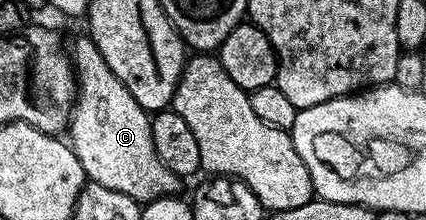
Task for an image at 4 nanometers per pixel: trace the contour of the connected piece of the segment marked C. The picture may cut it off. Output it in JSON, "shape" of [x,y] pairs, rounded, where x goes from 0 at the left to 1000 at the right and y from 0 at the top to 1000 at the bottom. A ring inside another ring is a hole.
{"shape":[[[192,155],[167,200],[167,286],[181,350],[181,450],[171,482],[171,518],[162,532],[157,636],[171,695],[185,718],[202,805],[232,845],[251,845],[251,864],[279,864],[279,882],[298,882],[324,918],[371,909],[385,891],[404,891],[418,868],[420,805],[364,700],[364,645],[354,645],[354,527],[317,445],[308,445],[308,409],[270,355],[261,300],[242,282],[242,245],[232,245],[232,209],[207,159]]]}

